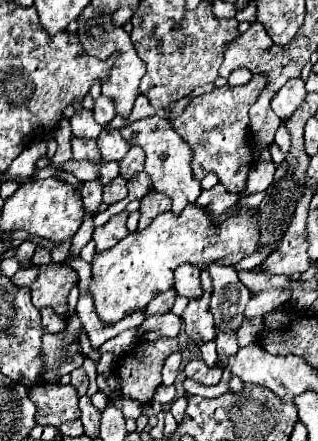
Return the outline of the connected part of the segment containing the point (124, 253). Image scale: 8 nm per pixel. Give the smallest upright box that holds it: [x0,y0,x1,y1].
[91,205,259,323]

